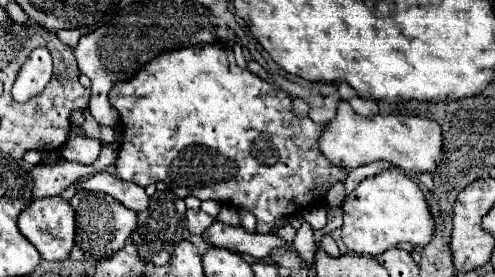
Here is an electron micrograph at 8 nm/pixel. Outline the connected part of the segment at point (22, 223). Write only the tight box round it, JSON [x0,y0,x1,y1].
[18,196,74,260]

